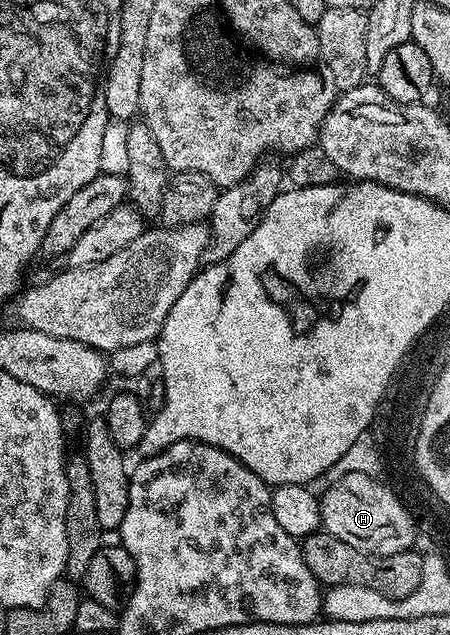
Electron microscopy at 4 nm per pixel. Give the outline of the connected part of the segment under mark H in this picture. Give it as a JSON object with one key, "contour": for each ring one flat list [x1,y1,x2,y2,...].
{"contour":[[343,475,343,479,339,479,339,483,330,485,324,490,325,497,323,493,320,498,321,523,324,532,335,535,335,539,343,539,343,543,351,543,351,547,371,555,382,557,406,552,412,546,409,544,413,541,413,517,410,510,407,509,401,513,401,505,397,505,397,501,393,501,393,497,389,497,389,493,385,493,385,489,381,489,381,485,373,485,373,479,369,481,370,478,371,475,365,477]]}

